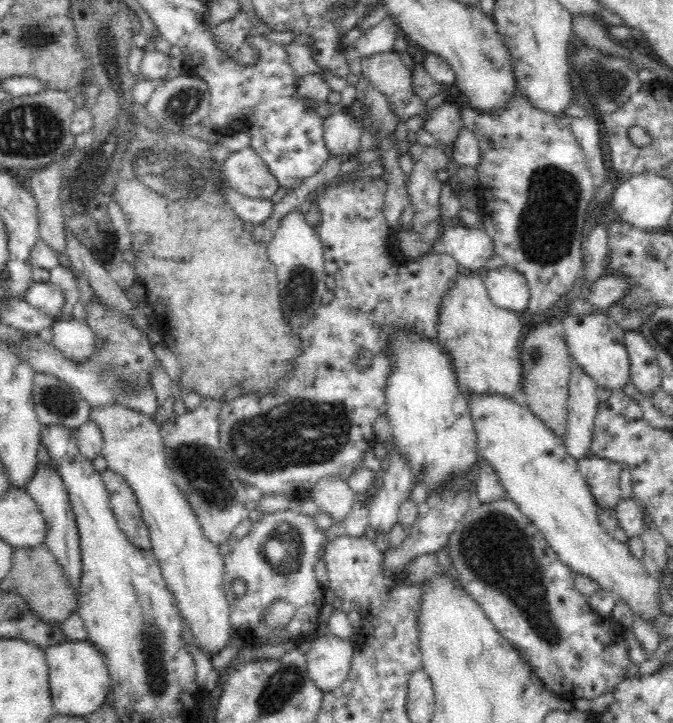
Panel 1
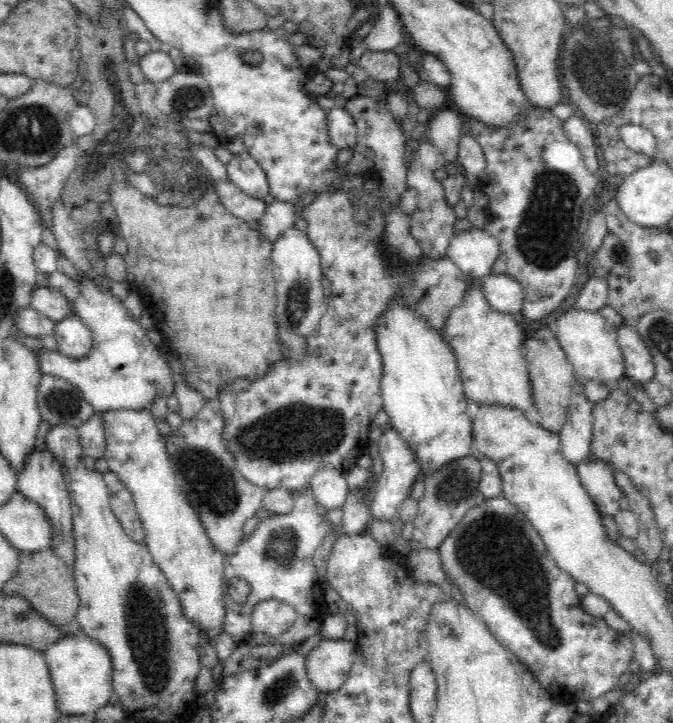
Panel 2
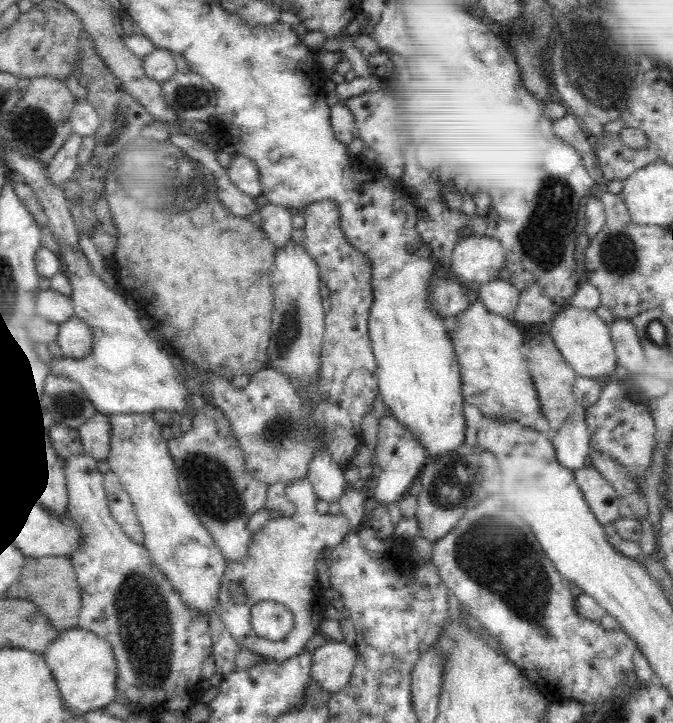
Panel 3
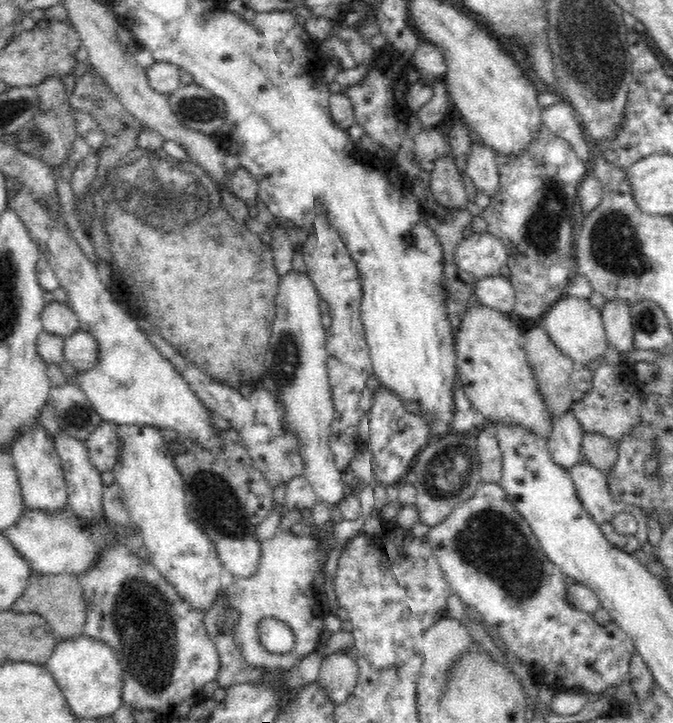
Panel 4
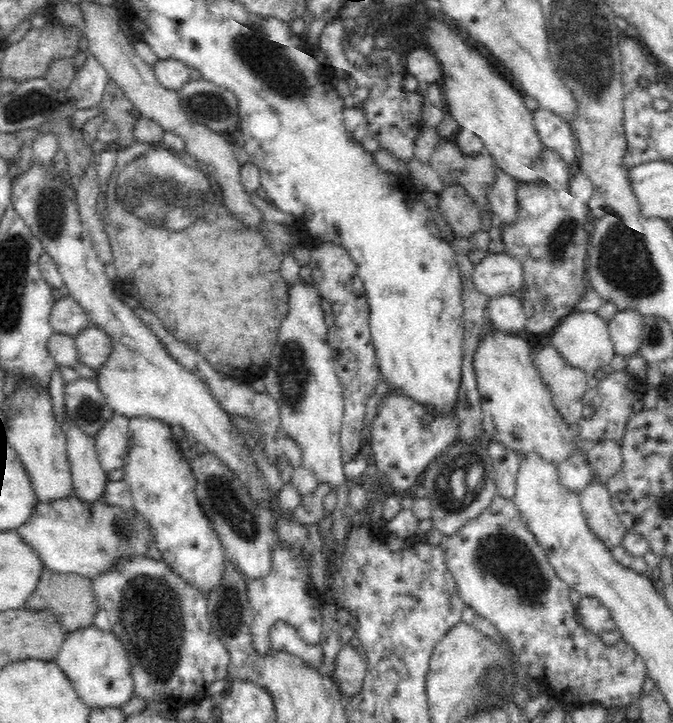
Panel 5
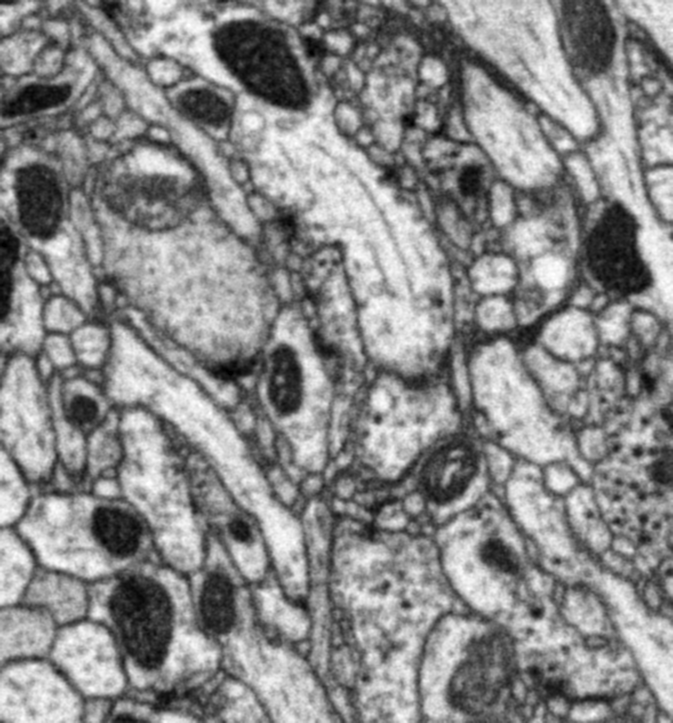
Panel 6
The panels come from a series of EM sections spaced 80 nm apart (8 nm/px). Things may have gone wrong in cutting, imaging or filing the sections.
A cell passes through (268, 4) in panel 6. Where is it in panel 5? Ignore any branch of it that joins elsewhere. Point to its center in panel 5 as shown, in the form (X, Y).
(288, 5)

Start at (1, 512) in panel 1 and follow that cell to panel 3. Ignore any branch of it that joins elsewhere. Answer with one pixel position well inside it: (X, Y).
(38, 534)

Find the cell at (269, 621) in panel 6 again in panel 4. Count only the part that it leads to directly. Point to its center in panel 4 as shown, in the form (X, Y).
(284, 589)

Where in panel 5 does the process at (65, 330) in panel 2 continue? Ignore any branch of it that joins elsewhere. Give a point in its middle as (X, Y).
(95, 348)

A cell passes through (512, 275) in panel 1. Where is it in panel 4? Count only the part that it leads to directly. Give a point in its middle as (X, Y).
(495, 294)

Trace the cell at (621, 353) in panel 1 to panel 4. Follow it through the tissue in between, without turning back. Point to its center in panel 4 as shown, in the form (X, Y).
(576, 329)

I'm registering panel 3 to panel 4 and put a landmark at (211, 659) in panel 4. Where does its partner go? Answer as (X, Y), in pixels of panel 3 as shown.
(208, 649)

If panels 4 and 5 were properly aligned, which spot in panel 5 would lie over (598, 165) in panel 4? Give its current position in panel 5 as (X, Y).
(591, 170)

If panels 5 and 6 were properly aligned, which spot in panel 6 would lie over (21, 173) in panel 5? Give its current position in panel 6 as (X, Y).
(11, 168)

